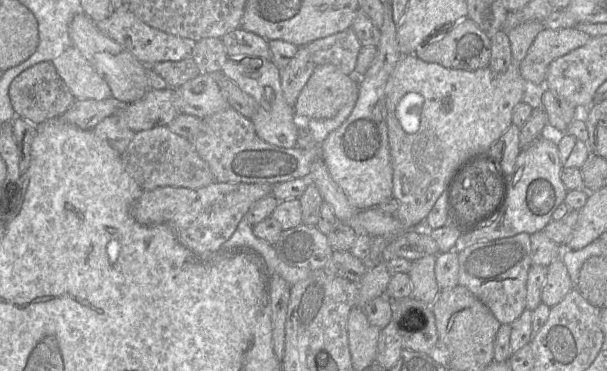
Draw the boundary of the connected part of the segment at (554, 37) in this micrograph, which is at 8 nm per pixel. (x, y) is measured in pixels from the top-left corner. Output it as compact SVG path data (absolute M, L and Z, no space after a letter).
M544 28L537 34L518 65L520 75L537 94L544 87L550 63L582 47L590 38L588 34L575 28Z

